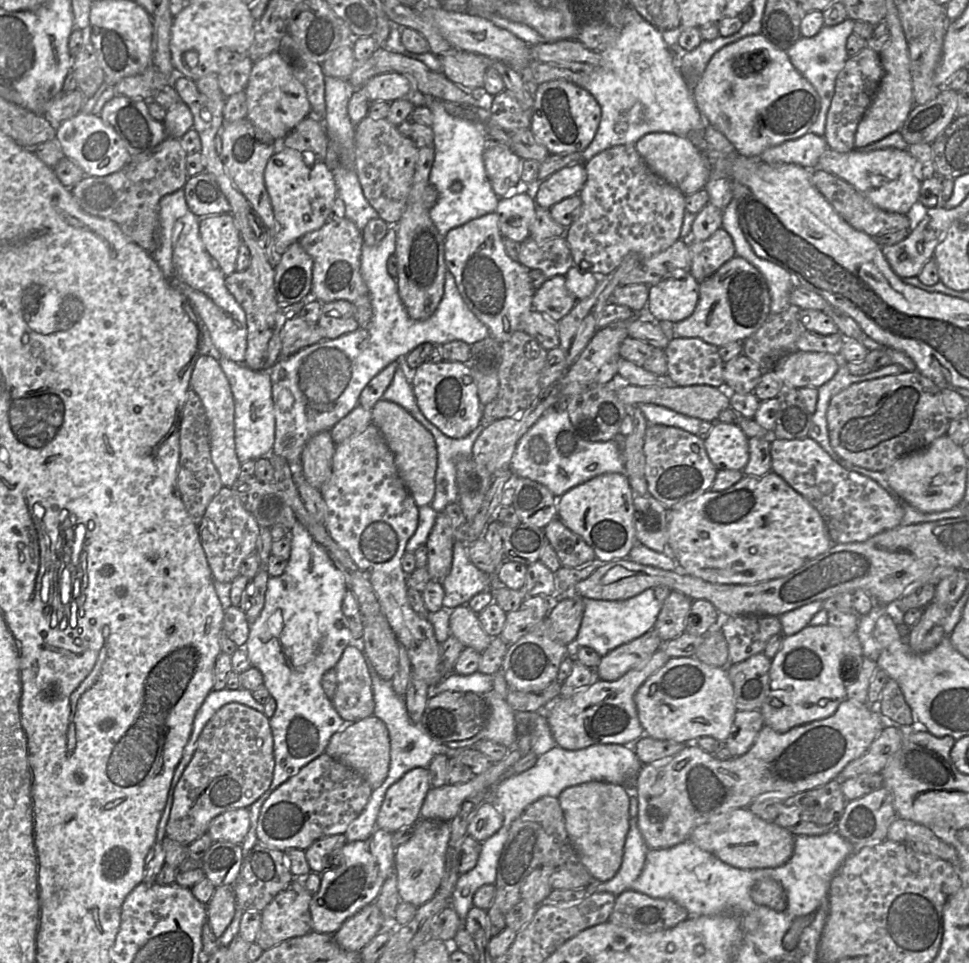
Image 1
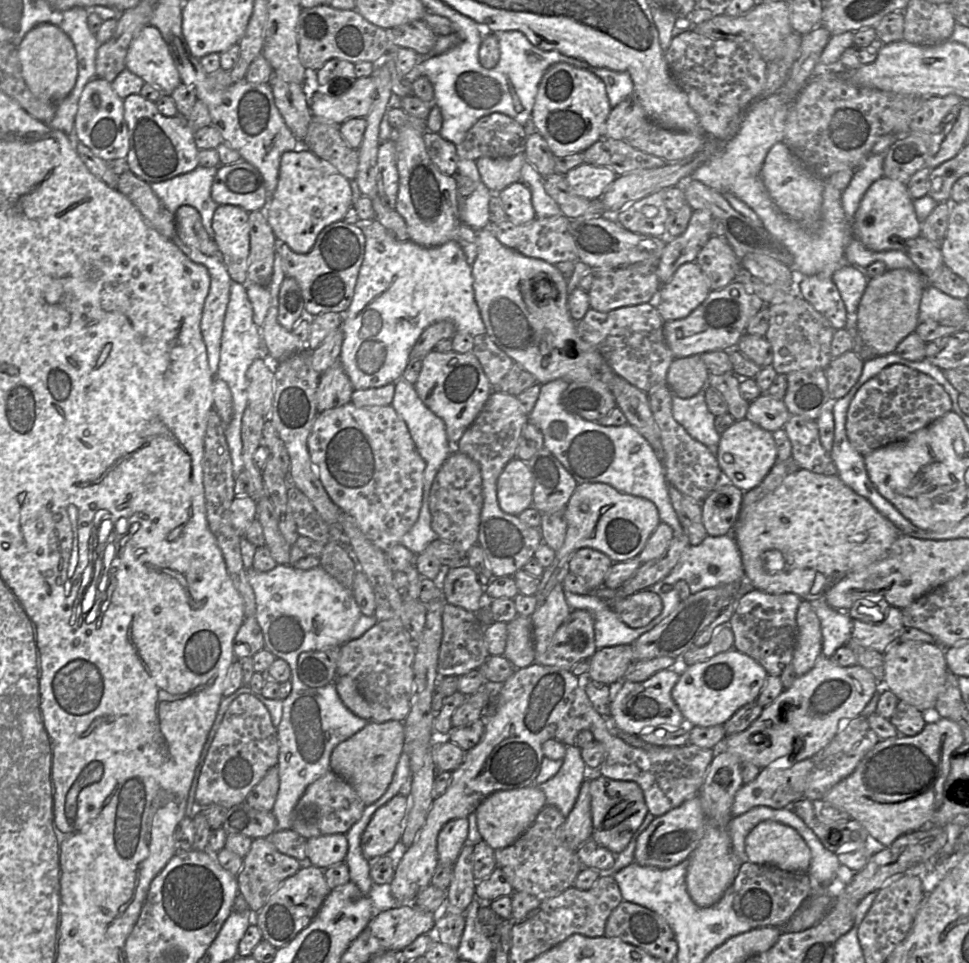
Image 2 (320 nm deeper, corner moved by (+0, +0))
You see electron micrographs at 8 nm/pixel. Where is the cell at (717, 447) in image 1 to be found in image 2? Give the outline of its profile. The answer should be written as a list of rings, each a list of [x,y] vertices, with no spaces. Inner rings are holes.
[[[750,420],[735,421],[720,435],[716,459],[725,480],[743,492],[758,487],[778,461],[773,434]]]

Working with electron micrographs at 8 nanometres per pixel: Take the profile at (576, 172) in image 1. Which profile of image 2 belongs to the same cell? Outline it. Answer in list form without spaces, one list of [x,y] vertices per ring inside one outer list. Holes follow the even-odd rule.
[[[588,164],[571,169],[564,176],[573,193],[588,200],[600,200],[617,178],[609,168]]]

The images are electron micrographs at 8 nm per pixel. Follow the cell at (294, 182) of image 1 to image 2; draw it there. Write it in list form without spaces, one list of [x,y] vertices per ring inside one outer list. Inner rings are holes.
[[[305,148],[285,152],[281,156],[278,185],[268,201],[265,213],[278,242],[288,245],[295,253],[307,254],[312,250],[320,232],[344,220],[352,206],[350,180]]]

